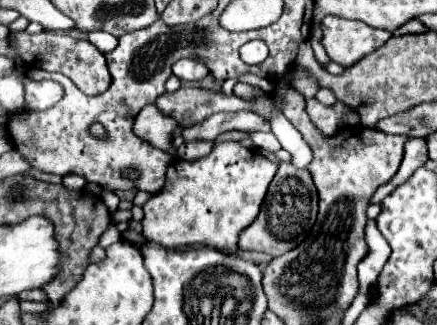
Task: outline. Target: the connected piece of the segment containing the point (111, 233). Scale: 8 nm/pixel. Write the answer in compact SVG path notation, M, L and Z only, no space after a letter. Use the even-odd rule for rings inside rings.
M116 225L110 226L100 237L98 246L107 248L121 239L121 233Z

